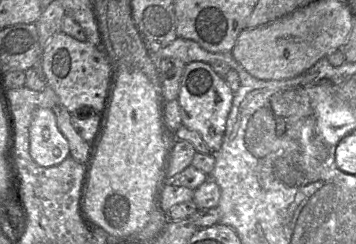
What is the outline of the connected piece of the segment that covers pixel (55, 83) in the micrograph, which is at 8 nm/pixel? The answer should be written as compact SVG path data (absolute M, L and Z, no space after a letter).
M61 32L53 35L43 48L41 66L47 86L55 92L60 102L71 114L87 114L87 108L99 110L105 95L109 66L96 46L80 42Z

